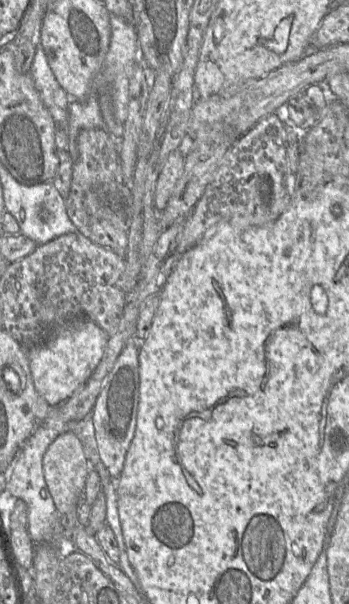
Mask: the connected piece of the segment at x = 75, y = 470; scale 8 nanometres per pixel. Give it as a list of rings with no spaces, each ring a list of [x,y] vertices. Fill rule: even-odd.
[[[72,432],[62,433],[54,439],[43,455],[42,466],[45,482],[58,514],[64,514],[71,505],[84,502],[83,491],[89,473],[89,462],[81,442]]]

